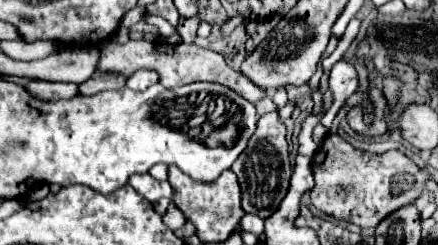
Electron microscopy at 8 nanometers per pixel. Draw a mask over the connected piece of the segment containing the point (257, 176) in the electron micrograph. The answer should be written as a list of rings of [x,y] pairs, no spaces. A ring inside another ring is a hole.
[[[269,112],[259,118],[255,134],[249,138],[247,148],[235,160],[231,170],[235,172],[239,186],[241,186],[243,210],[257,214],[263,220],[269,218],[281,204],[281,198],[285,198],[289,178],[291,178],[289,148],[287,148],[287,140],[285,140],[285,124],[279,122],[277,112]]]

